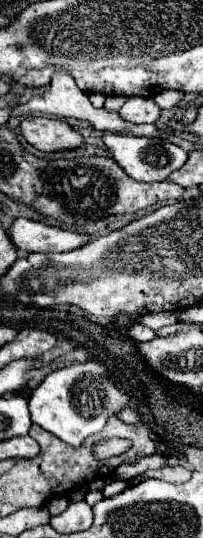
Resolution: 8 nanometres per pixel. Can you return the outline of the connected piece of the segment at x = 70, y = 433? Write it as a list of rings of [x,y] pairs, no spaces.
[[[96,361],[76,363],[70,367],[54,369],[46,379],[30,393],[30,415],[36,425],[50,431],[64,443],[80,447],[86,437],[102,431],[110,415],[128,407],[130,397],[116,387],[116,381],[108,375],[106,367]]]

